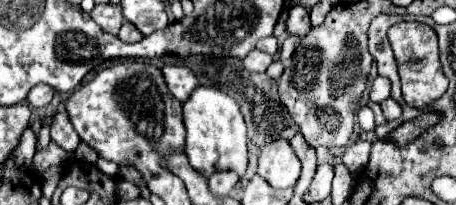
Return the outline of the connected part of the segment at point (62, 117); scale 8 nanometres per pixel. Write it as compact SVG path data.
M61 102L57 112L53 114L53 120L51 120L51 140L57 142L67 152L75 152L77 146L81 144L79 134L75 132L75 128L71 128L71 120L67 120L65 102Z

